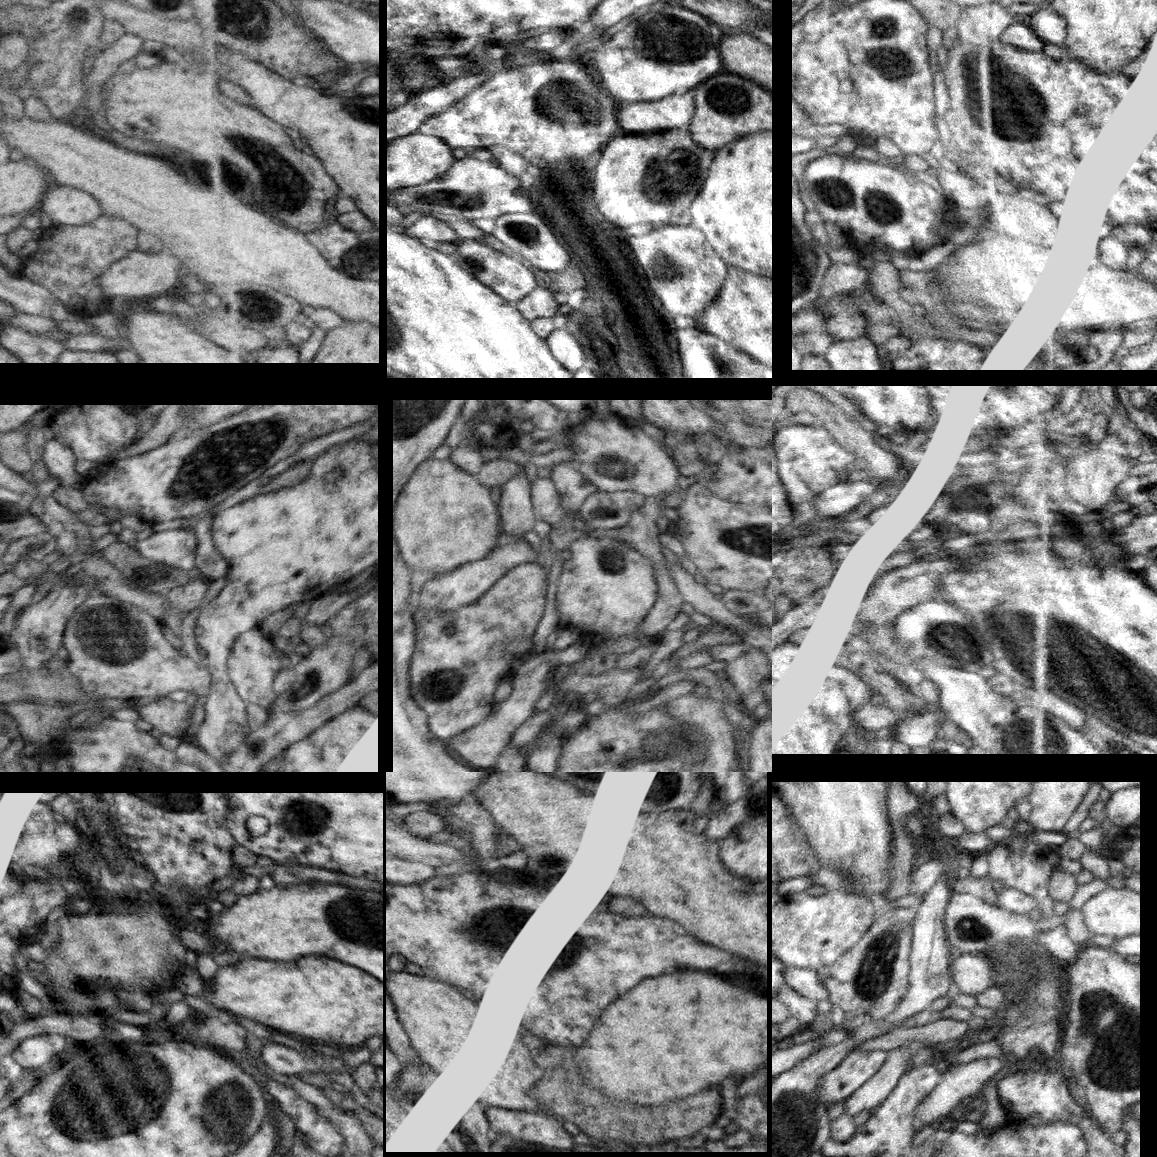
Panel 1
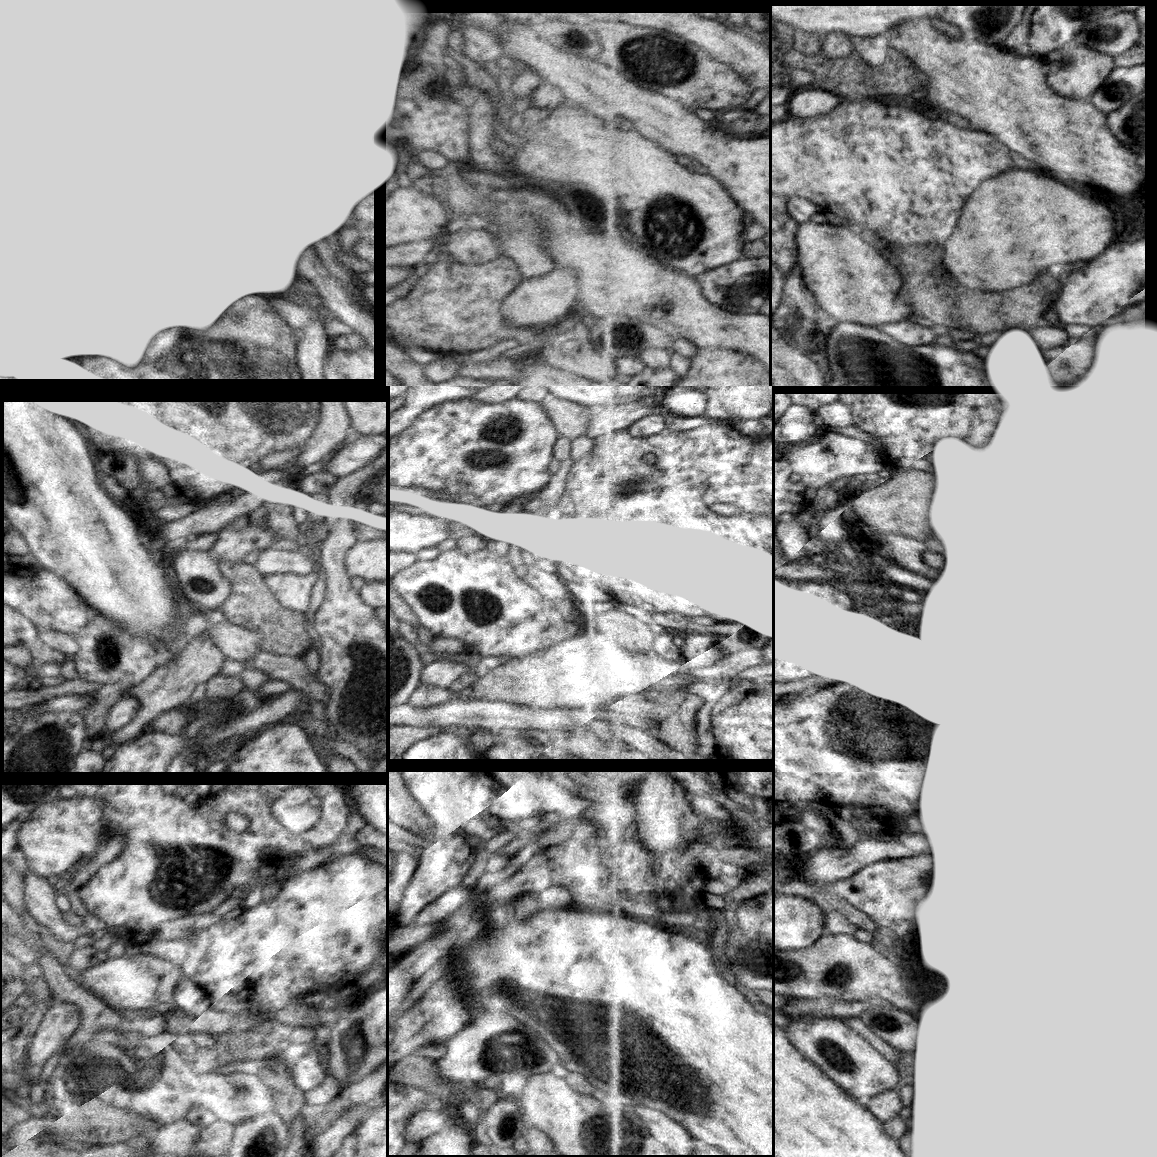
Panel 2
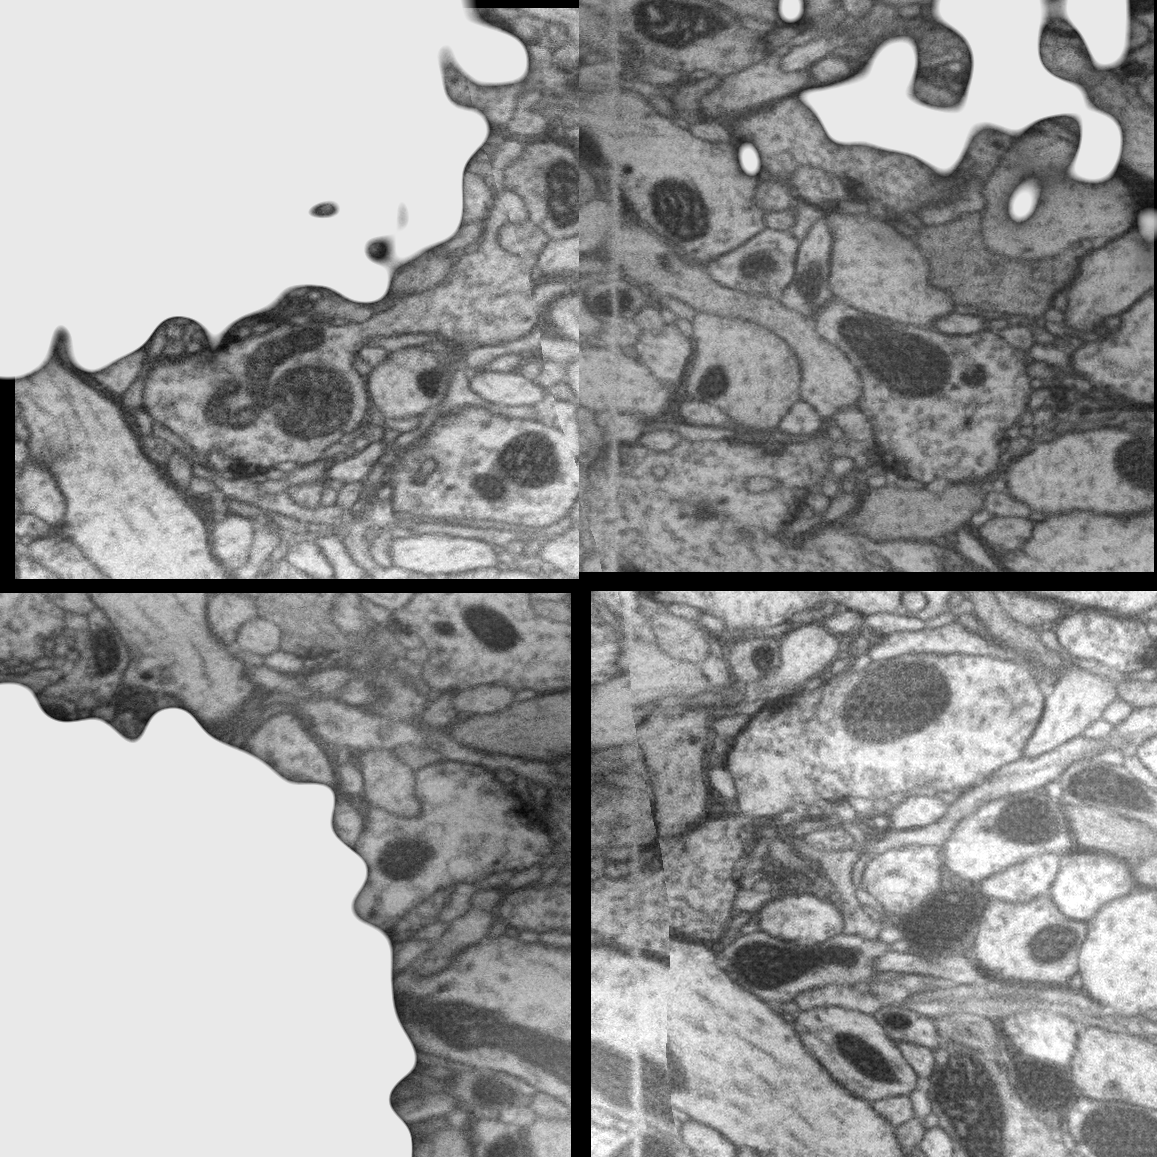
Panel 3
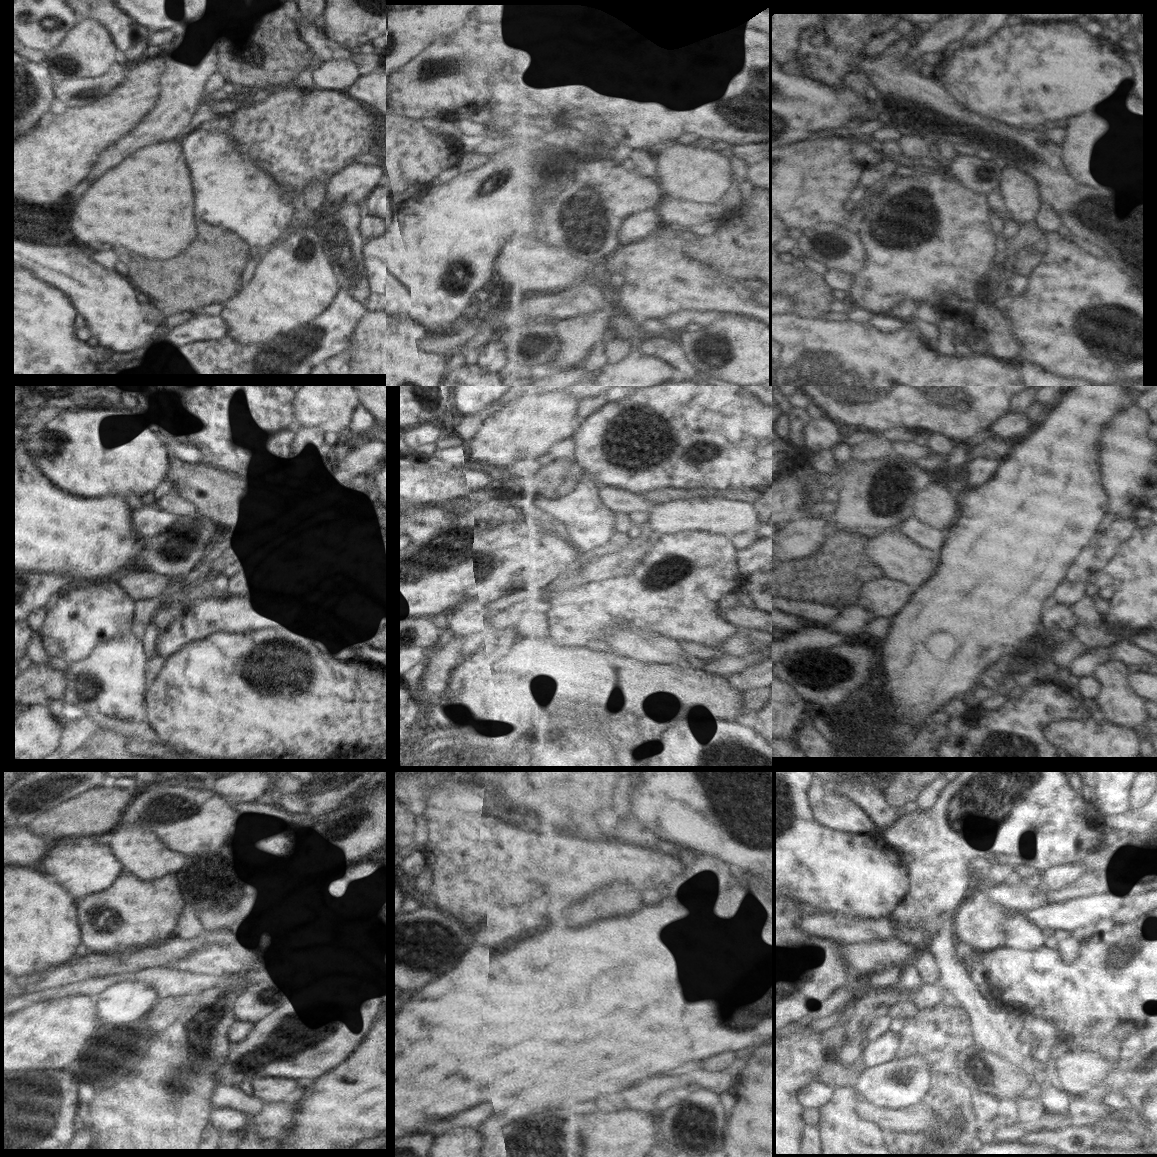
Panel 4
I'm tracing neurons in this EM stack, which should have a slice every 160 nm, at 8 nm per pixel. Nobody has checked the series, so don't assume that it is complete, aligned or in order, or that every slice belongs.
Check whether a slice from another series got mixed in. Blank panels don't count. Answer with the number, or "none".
none

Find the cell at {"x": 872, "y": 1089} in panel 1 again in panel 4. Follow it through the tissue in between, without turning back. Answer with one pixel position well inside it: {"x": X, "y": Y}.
{"x": 904, "y": 561}

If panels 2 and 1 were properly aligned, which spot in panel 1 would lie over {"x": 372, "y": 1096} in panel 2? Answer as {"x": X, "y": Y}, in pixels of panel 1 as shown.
{"x": 332, "y": 711}

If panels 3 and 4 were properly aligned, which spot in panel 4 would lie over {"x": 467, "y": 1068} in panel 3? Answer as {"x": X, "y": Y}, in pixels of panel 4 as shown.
{"x": 731, "y": 1050}

